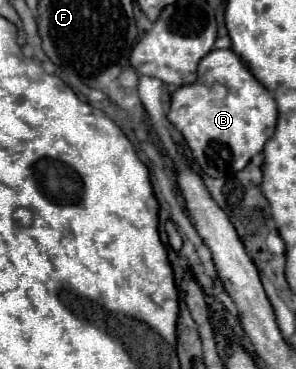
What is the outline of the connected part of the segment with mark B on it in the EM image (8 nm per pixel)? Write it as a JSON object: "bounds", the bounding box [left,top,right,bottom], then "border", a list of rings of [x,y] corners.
{"bounds":[167,48,277,178],"border":[[[215,48],[199,62],[197,82],[171,96],[167,118],[183,134],[195,164],[207,176],[221,178],[243,170],[263,150],[277,126],[277,104],[233,50]]]}

